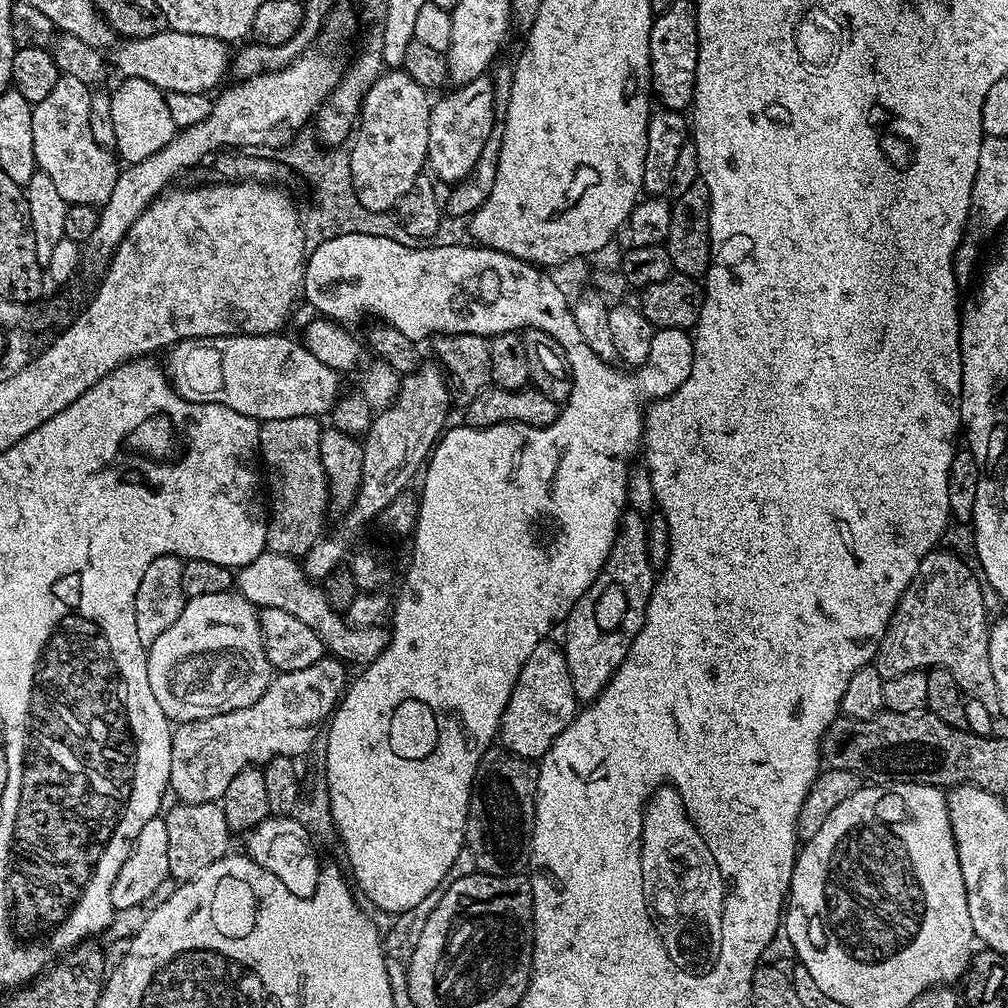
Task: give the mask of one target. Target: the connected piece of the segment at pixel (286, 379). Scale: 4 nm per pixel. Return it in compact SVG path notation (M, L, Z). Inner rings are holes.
M285 334L270 336L206 336L185 338L167 353L166 375L177 394L184 400L194 400L205 404L225 404L238 414L246 414L251 420L263 422L278 418L298 418L314 416L317 418L331 413L341 399L341 373L330 366L323 365L311 347L303 348L296 340Z

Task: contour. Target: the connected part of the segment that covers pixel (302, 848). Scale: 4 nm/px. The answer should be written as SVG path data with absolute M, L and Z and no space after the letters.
M272 816L262 821L258 827L247 833L248 848L246 854L261 864L286 890L297 894L311 894L316 891L322 860L316 857L316 848L312 845L313 833L307 830L292 816Z

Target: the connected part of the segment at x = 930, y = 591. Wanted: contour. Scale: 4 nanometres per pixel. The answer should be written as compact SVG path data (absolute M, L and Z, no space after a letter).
M933 550L925 554L922 558L922 562L918 566L918 570L914 574L914 578L910 582L910 586L904 592L904 597L900 599L899 604L896 605L896 609L894 610L894 614L892 615L892 622L888 625L888 635L885 636L882 643L880 643L880 649L876 652L876 659L874 661L874 667L878 675L880 675L880 679L882 681L893 680L894 678L898 678L902 674L906 674L907 672L918 672L921 670L931 669L933 666L941 666L946 669L949 674L956 680L957 685L965 686L964 684L976 684L976 692L975 695L982 701L982 703L986 706L986 710L990 710L992 713L999 713L1000 703L998 702L998 698L996 697L996 683L994 682L994 678L990 673L990 650L988 649L988 630L990 627L990 619L988 620L988 616L984 613L984 592L985 589L982 587L981 581L977 579L975 580L972 577L972 572L967 568L966 565L963 564L962 561L959 560L958 557L955 556L952 552L940 552L941 550Z

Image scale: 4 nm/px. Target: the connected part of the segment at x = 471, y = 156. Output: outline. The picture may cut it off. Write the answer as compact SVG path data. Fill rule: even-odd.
M487 75L475 76L473 80L453 87L451 89L453 92L446 93L437 104L435 101L431 105L428 113L426 164L437 181L456 182L464 176L469 177L487 140L494 136L494 129L498 124L495 88L497 85L488 79Z

